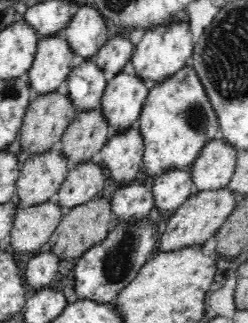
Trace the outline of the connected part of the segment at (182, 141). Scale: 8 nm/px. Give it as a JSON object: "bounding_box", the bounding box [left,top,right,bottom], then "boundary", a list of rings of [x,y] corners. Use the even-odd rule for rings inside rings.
{"bounding_box":[137,65,221,179],"boundary":[[[188,65],[150,89],[137,126],[144,144],[141,173],[151,179],[171,169],[190,172],[201,155],[201,148],[221,137],[218,116],[205,87],[195,69]]]}

